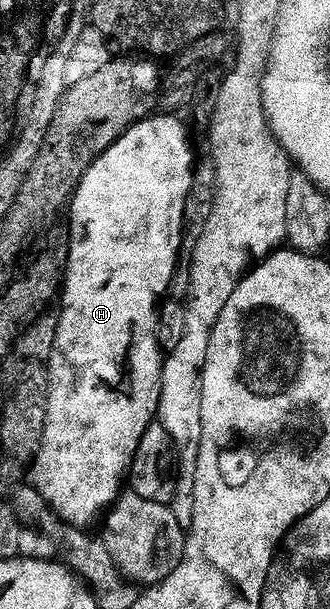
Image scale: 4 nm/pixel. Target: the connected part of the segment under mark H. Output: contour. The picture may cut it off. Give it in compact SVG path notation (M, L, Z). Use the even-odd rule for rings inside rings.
M150 116L134 124L115 144L111 144L111 148L104 150L89 165L89 171L81 178L77 191L73 193L71 207L67 212L70 214L70 218L67 218L70 234L69 262L64 270L63 289L59 294L61 312L59 311L57 319L57 339L54 342L53 358L49 364L50 390L45 431L38 456L31 462L31 468L33 468L31 485L39 492L39 496L43 496L45 503L65 522L82 528L92 527L92 522L97 517L98 521L121 497L129 466L139 448L139 440L143 440L143 432L147 432L149 425L157 418L157 409L161 399L161 373L165 363L163 351L157 339L157 316L163 299L169 293L173 274L177 270L179 251L183 245L185 202L194 189L195 183L193 183L193 146L189 143L189 134L185 131L184 124L177 119L180 117L157 117Z

